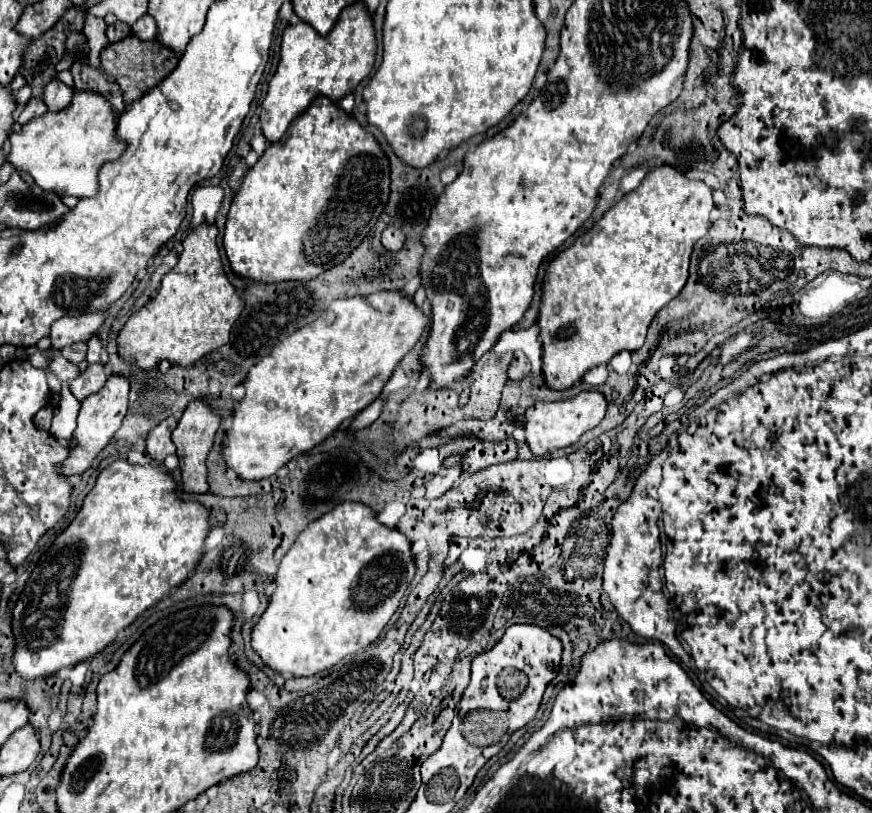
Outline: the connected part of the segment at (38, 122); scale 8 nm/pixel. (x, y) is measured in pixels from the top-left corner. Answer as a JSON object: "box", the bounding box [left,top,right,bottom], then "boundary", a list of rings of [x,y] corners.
{"box":[7,92,123,198],"boundary":[[[91,92],[73,94],[69,108],[47,112],[11,132],[9,144],[11,150],[7,162],[19,174],[31,174],[35,184],[47,192],[75,198],[93,196],[97,192],[97,170],[123,152],[123,144],[115,138],[115,116],[111,104],[103,96]]]}

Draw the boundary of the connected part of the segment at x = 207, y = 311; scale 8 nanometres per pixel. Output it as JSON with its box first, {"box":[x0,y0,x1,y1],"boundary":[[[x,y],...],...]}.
{"box":[117,222,245,370],"boundary":[[[203,222],[195,228],[191,228],[187,238],[183,240],[183,252],[179,254],[179,262],[171,272],[167,272],[163,276],[161,290],[157,292],[157,296],[153,300],[149,300],[149,304],[145,308],[135,312],[127,320],[123,330],[119,332],[119,338],[117,338],[119,352],[129,362],[139,364],[143,370],[155,368],[161,360],[169,360],[171,364],[179,364],[179,366],[191,366],[201,356],[205,356],[211,350],[229,342],[231,328],[243,308],[245,308],[245,302],[241,302],[235,286],[229,282],[229,278],[223,270],[221,254],[217,248],[217,226]]]}

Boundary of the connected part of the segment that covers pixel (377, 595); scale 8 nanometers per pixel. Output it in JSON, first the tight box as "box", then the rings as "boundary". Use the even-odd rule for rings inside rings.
{"box":[251,504,417,676],"boundary":[[[337,504],[329,514],[311,522],[281,560],[275,576],[277,588],[251,632],[253,648],[265,664],[283,676],[313,676],[323,672],[379,638],[389,618],[397,612],[415,574],[417,564],[411,552],[411,542],[397,528],[381,524],[377,512],[367,504]]]}

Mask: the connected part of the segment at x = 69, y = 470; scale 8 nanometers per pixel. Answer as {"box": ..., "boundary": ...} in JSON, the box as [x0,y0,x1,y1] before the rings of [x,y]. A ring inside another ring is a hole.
{"box":[59,374,129,476],"boundary":[[[111,374],[107,378],[105,386],[97,394],[91,394],[89,398],[85,398],[81,402],[81,410],[79,410],[79,416],[77,416],[77,430],[73,432],[73,438],[79,444],[73,452],[69,452],[67,460],[59,464],[61,474],[65,474],[65,476],[83,474],[91,466],[93,458],[109,444],[113,434],[119,430],[119,426],[125,418],[125,412],[127,412],[127,404],[129,404],[127,396],[129,396],[129,378],[125,378],[121,374]]]}

